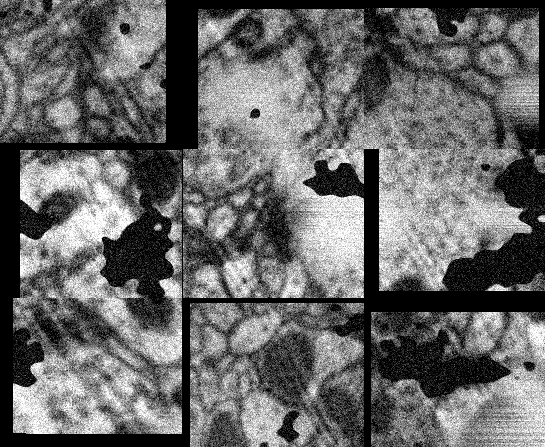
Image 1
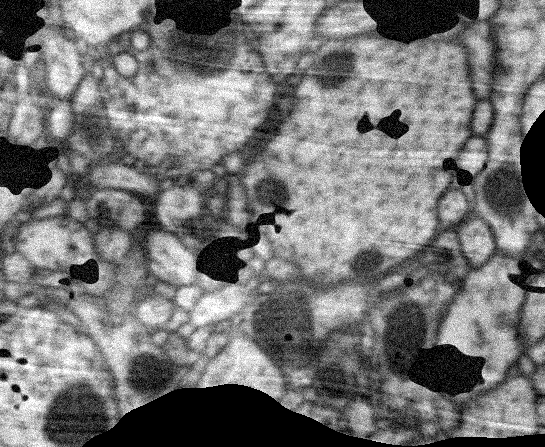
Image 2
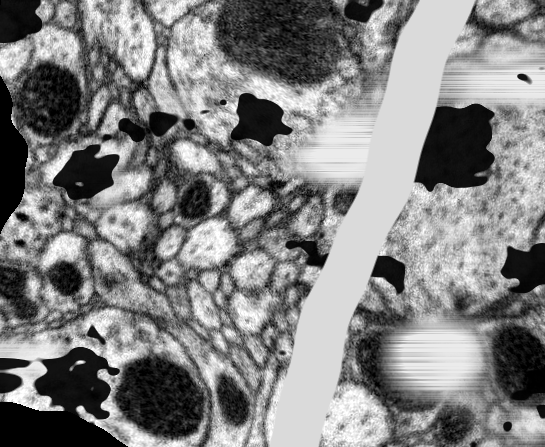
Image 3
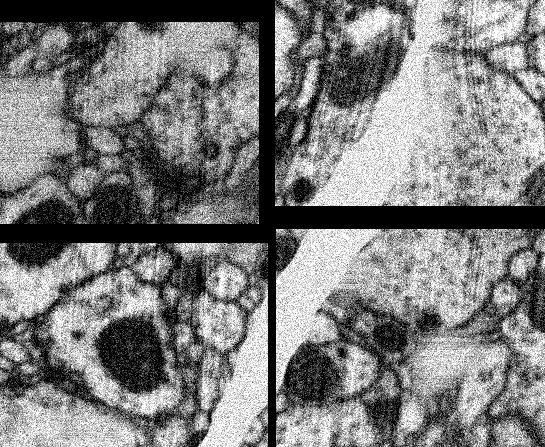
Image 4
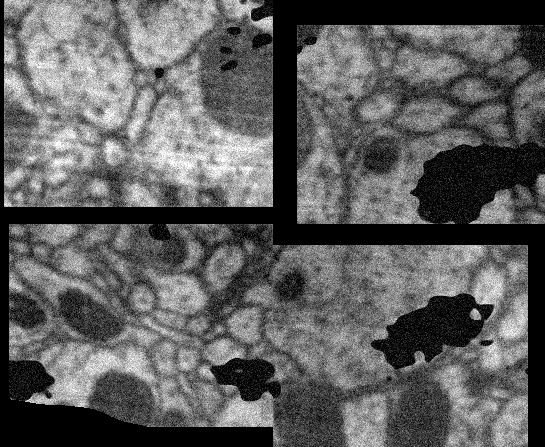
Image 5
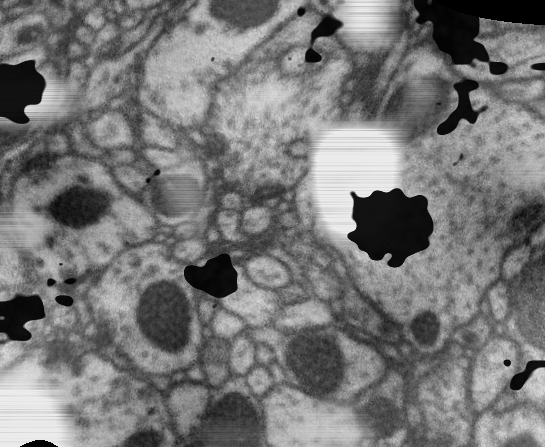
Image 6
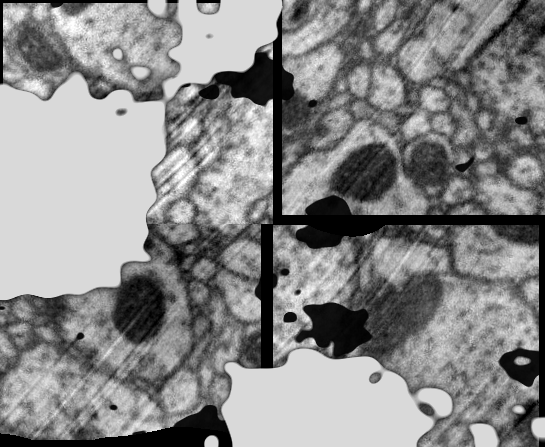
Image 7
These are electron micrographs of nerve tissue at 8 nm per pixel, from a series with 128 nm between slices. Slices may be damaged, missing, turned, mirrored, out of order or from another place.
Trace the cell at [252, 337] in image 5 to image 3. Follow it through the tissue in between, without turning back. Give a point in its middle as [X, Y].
[252, 271]

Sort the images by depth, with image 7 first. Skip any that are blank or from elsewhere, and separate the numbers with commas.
7, 4, 6, 1, 2, 3, 5

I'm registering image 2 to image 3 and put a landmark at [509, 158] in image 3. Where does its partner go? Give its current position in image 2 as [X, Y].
[400, 147]

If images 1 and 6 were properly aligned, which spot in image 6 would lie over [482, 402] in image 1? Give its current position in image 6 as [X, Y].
[506, 422]

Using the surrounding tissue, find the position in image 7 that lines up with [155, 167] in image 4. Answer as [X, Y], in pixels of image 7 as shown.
[470, 125]

